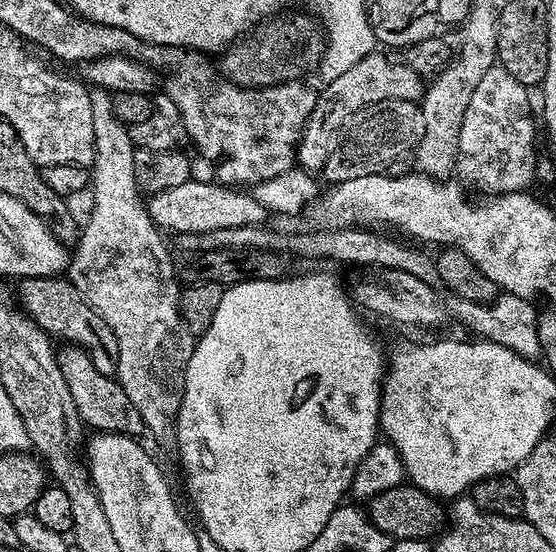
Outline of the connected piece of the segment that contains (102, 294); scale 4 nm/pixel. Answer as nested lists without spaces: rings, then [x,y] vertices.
[[[92,87],[88,96],[94,124],[94,161],[90,168],[92,212],[88,215],[88,224],[85,227],[83,224],[79,232],[66,275],[76,287],[77,293],[98,313],[98,317],[102,317],[102,321],[106,321],[106,325],[114,329],[114,337],[118,337],[118,369],[114,378],[122,385],[122,389],[126,389],[126,397],[130,397],[130,401],[138,409],[147,434],[152,434],[156,439],[171,440],[184,400],[186,365],[190,365],[197,336],[184,323],[180,312],[182,283],[176,280],[176,267],[164,244],[165,236],[148,215],[142,199],[140,203],[142,188],[134,173],[138,149],[130,141],[129,126],[114,113],[113,92]]]

